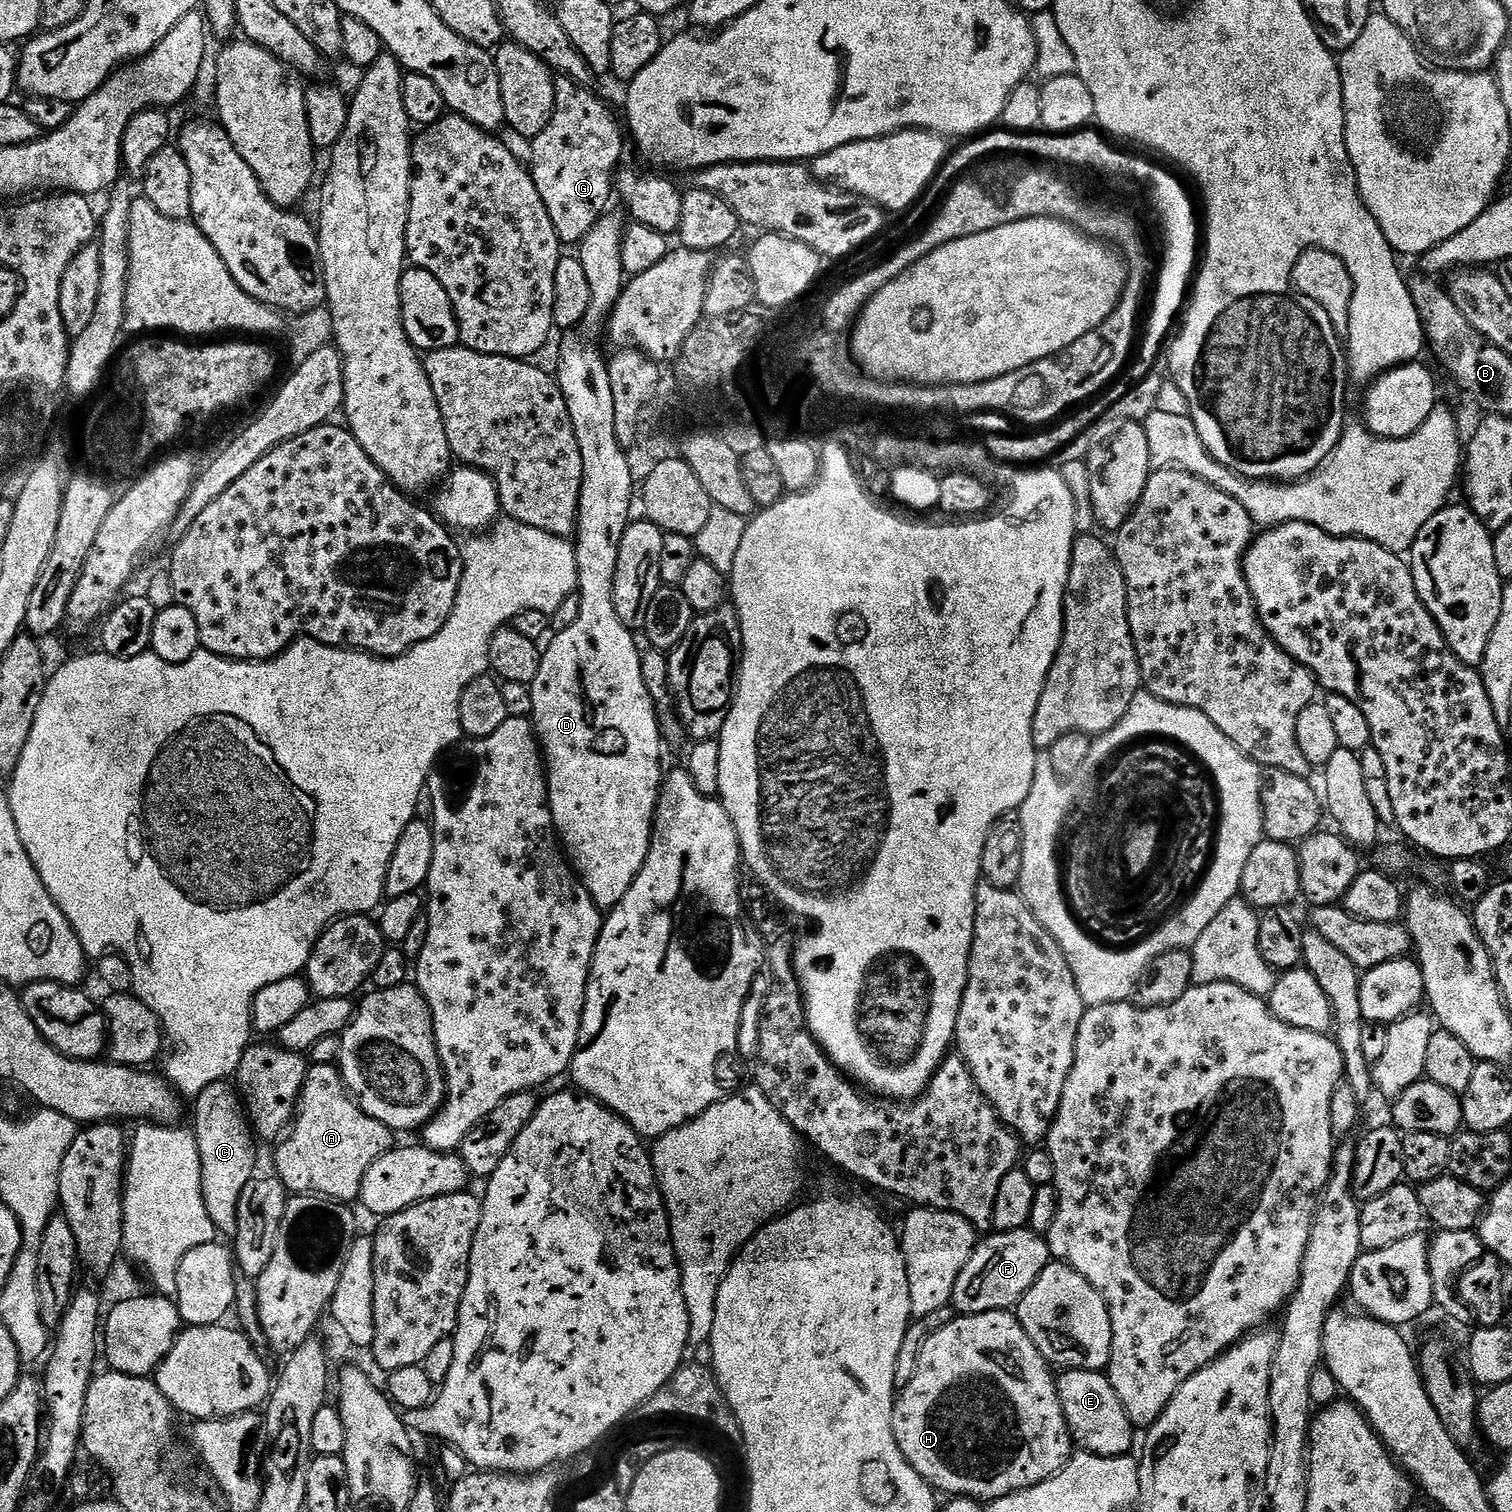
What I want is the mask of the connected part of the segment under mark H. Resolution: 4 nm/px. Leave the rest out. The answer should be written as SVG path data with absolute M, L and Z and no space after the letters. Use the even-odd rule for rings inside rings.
M1011 1311L983 1312L973 1316L957 1315L949 1324L944 1324L942 1330L930 1334L918 1354L918 1366L914 1370L914 1378L904 1388L899 1389L896 1403L892 1406L892 1433L896 1445L902 1450L904 1460L912 1467L927 1484L941 1493L949 1492L952 1498L967 1498L977 1502L991 1502L998 1498L1006 1498L1015 1492L1038 1486L1050 1478L1057 1476L1068 1465L1068 1460L1074 1455L1072 1435L1066 1426L1066 1418L1056 1390L1057 1377L1052 1376L1050 1367L1044 1355L1030 1342L1030 1338L1022 1330L1020 1321Z

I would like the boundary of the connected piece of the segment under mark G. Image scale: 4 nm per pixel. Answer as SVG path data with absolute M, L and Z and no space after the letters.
M557 75L554 114L546 130L530 140L530 171L534 186L538 186L538 194L542 194L542 202L546 202L550 222L554 222L554 230L564 246L580 245L586 234L601 223L603 216L600 215L614 200L614 177L621 167L620 155L624 152L625 133L621 121L619 124L612 117L611 110L592 90L568 76Z

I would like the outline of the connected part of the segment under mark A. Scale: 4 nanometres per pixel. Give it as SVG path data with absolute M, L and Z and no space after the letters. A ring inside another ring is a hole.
M312 1064L301 1088L294 1123L275 1149L276 1175L289 1193L356 1202L366 1170L379 1156L392 1151L392 1139L392 1129L370 1118L348 1095L336 1064Z

